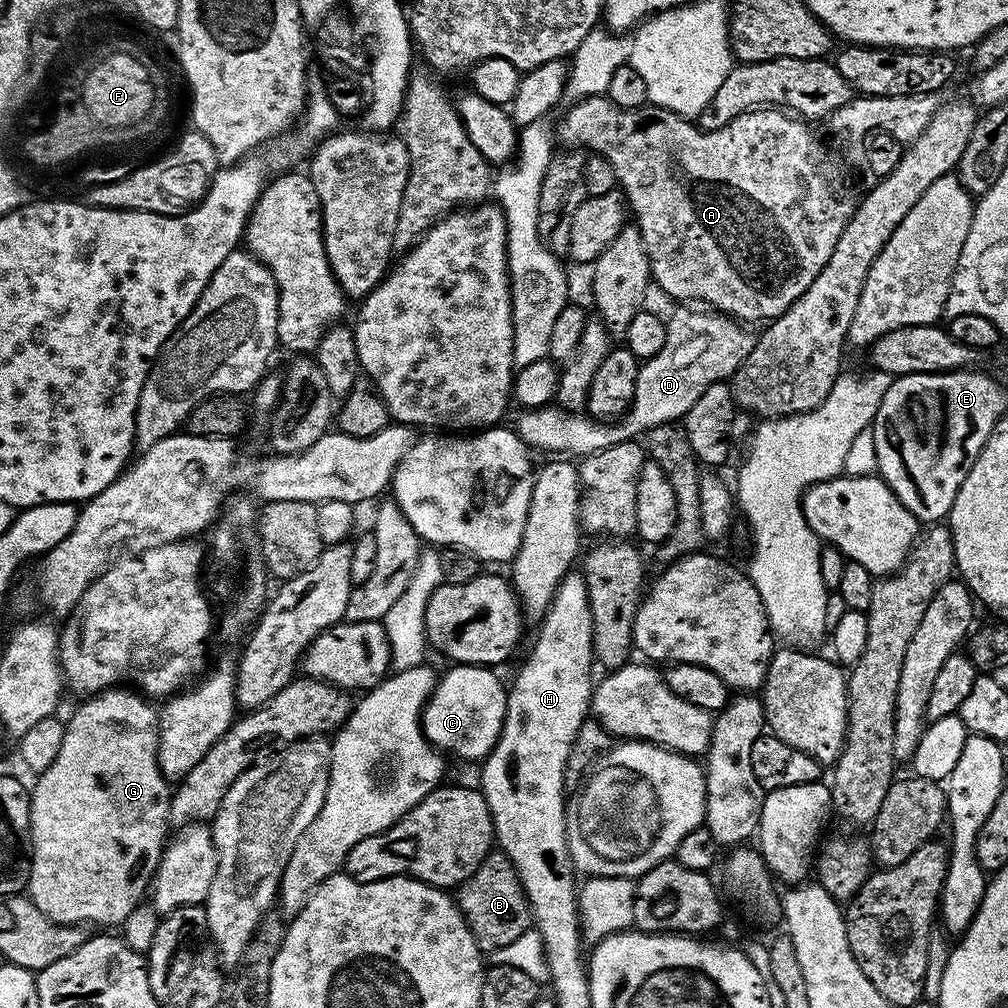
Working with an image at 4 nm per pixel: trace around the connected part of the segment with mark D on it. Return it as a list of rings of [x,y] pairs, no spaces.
[[[680,306],[676,313],[667,317],[666,342],[662,345],[662,350],[658,350],[656,356],[651,356],[649,360],[643,361],[638,370],[638,382],[634,386],[634,398],[632,405],[623,416],[619,417],[615,423],[597,422],[587,414],[580,412],[567,412],[565,408],[559,406],[545,406],[543,408],[530,408],[521,411],[520,417],[514,423],[514,431],[529,449],[541,448],[548,454],[567,454],[572,458],[583,458],[594,454],[598,450],[606,450],[606,446],[614,446],[618,442],[636,440],[643,437],[647,429],[662,424],[683,421],[684,415],[698,402],[706,386],[731,381],[732,375],[741,371],[744,366],[746,354],[754,350],[757,333],[751,332],[751,327],[742,326],[741,321],[732,319],[731,316],[723,315],[715,310],[700,310],[704,312],[691,312],[691,307]]]

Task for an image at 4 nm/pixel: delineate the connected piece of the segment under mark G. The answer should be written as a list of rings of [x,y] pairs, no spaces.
[[[128,686],[107,688],[105,692],[97,692],[89,696],[76,708],[72,717],[67,717],[62,734],[62,746],[58,750],[58,758],[50,765],[50,770],[39,773],[35,777],[36,785],[30,788],[32,805],[30,806],[30,822],[32,823],[32,873],[28,879],[27,895],[50,918],[59,924],[116,924],[123,925],[126,914],[138,906],[149,891],[152,877],[156,875],[156,867],[160,865],[160,857],[164,854],[166,841],[169,839],[170,821],[168,818],[168,801],[170,784],[165,780],[158,766],[158,712],[151,708],[149,701],[139,691]]]

